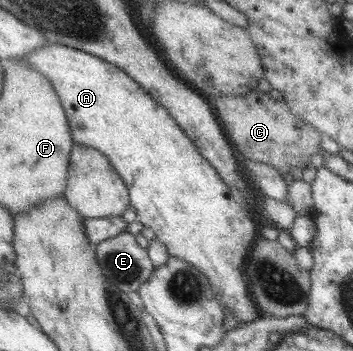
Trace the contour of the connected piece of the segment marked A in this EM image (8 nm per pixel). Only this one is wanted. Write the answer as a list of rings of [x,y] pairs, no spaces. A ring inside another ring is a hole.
[[[44,45],[27,53],[25,62],[50,80],[66,112],[76,145],[92,147],[109,158],[129,189],[131,205],[137,211],[138,220],[154,231],[158,241],[166,245],[168,253],[192,267],[198,267],[200,273],[208,277],[208,283],[212,285],[218,301],[224,305],[224,311],[242,321],[238,326],[262,317],[250,293],[250,280],[244,272],[248,251],[260,234],[259,226],[242,208],[242,199],[232,192],[169,111],[117,65],[72,46]]]

